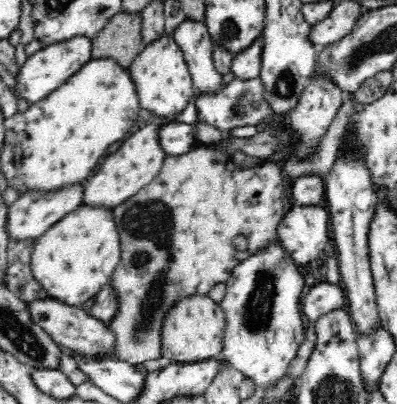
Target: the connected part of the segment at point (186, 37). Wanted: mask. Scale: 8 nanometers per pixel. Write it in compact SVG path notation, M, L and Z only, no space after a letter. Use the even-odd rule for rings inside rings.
M186 19L172 36L183 50L195 91L218 93L224 87L224 77L213 61L213 42L207 25Z

